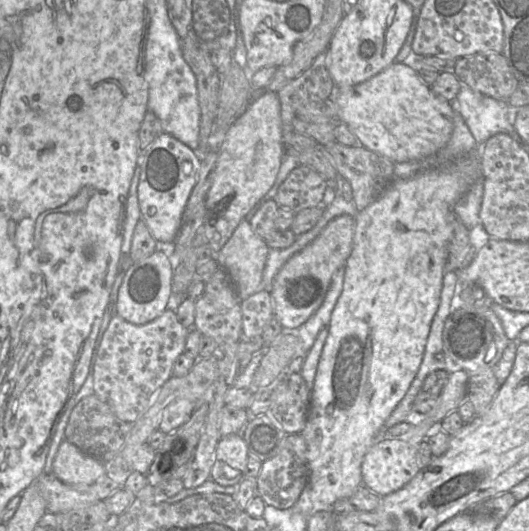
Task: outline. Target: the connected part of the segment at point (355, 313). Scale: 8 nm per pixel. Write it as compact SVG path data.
M479 145L476 153L448 167L423 171L408 179L395 179L374 202L360 210L354 217L353 246L344 265L343 289L331 314L328 336L318 362L313 388L310 391L311 402L306 425L301 432L307 445L309 486L315 511L332 510L332 506L337 500L350 497L360 486L364 486L362 480L363 459L369 448L378 440L378 434L385 421L403 399L418 372L431 323L440 303L443 275L447 269L448 249L453 235L453 221L455 219L453 207L466 194L471 185L481 178L481 148Z

